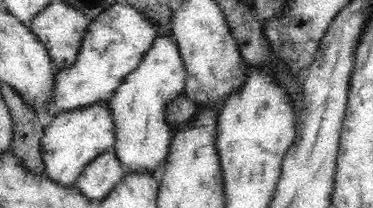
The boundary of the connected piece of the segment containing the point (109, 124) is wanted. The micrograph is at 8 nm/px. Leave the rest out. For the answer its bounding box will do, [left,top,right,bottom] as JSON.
[41,101,116,188]

